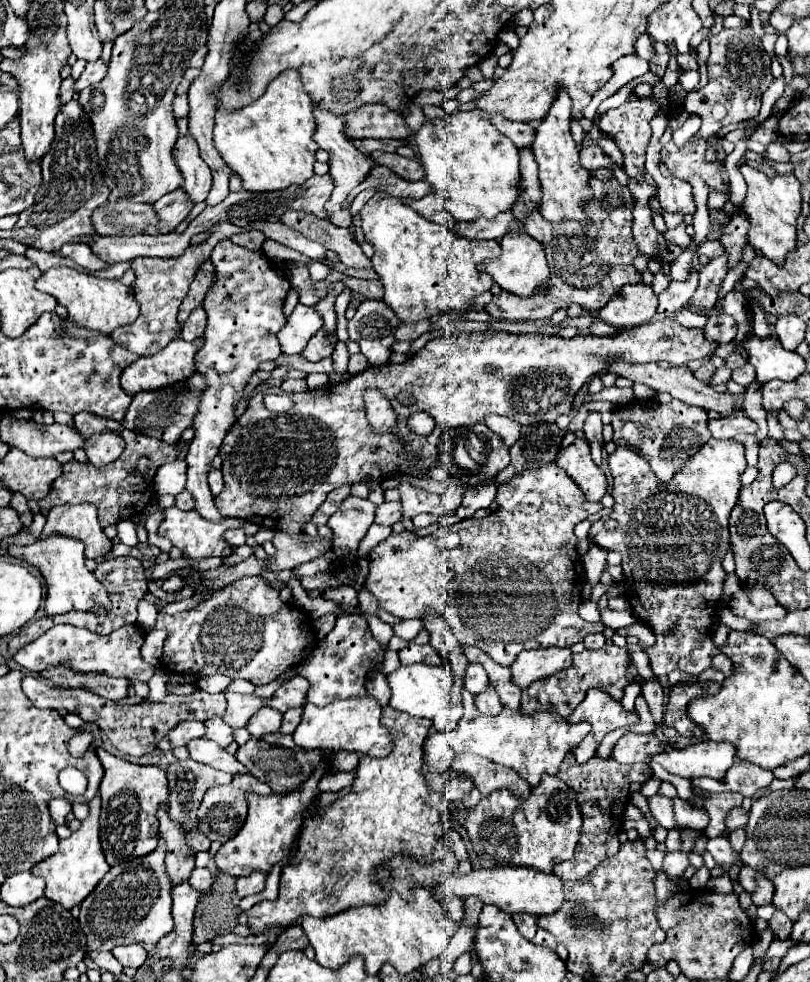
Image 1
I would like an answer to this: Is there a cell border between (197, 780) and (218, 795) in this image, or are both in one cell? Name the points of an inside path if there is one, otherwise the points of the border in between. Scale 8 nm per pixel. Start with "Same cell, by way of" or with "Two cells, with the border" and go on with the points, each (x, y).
Two cells, with the border (212, 842), (203, 833), (199, 832), (197, 812), (206, 791), (213, 786), (227, 785), (233, 781), (234, 775)

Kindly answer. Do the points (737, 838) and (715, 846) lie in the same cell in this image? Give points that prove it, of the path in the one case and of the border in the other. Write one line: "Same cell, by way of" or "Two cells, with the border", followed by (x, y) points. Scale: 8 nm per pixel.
Two cells, with the border (728, 836), (733, 852), (739, 856)

